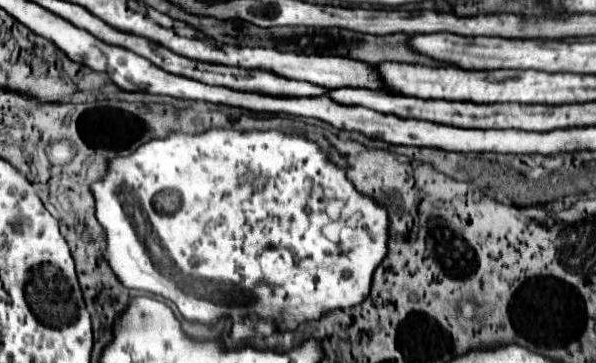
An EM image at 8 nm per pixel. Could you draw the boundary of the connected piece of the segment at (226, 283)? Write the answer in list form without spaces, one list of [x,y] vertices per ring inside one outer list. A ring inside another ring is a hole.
[[[213,128],[193,136],[173,132],[167,138],[141,144],[131,156],[109,160],[105,178],[95,182],[91,192],[97,202],[97,220],[107,234],[103,256],[121,284],[125,288],[171,298],[183,318],[199,320],[203,324],[213,324],[217,318],[231,314],[233,340],[249,338],[253,334],[273,334],[273,326],[267,320],[277,316],[281,316],[287,328],[293,330],[305,320],[321,318],[327,310],[361,304],[369,294],[373,270],[387,254],[387,210],[377,206],[373,198],[359,194],[345,178],[345,170],[331,164],[327,154],[323,154],[315,142],[277,130],[237,132]],[[325,188],[331,188],[335,198],[343,200],[347,206],[357,204],[355,208],[349,208],[353,210],[349,214],[357,216],[359,212],[361,218],[361,222],[345,222],[349,226],[347,238],[345,234],[339,234],[337,242],[323,234],[323,228],[331,224],[331,218],[325,214],[329,202],[323,194]]]

